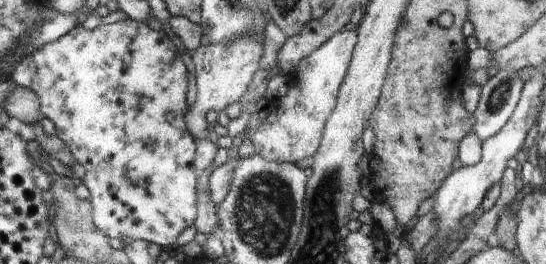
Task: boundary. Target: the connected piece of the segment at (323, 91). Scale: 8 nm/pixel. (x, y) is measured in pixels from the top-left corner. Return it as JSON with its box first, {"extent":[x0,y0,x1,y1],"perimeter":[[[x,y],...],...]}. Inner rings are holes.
{"extent":[246,28,357,164],"perimeter":[[[344,28],[337,32],[329,41],[326,41],[316,52],[300,61],[300,64],[294,68],[298,84],[292,85],[288,89],[288,93],[278,100],[278,107],[274,111],[270,111],[261,124],[246,136],[254,144],[257,155],[266,158],[268,162],[297,164],[300,159],[312,157],[318,152],[326,121],[338,104],[339,90],[347,78],[348,67],[350,66],[356,43],[357,32]]]}

